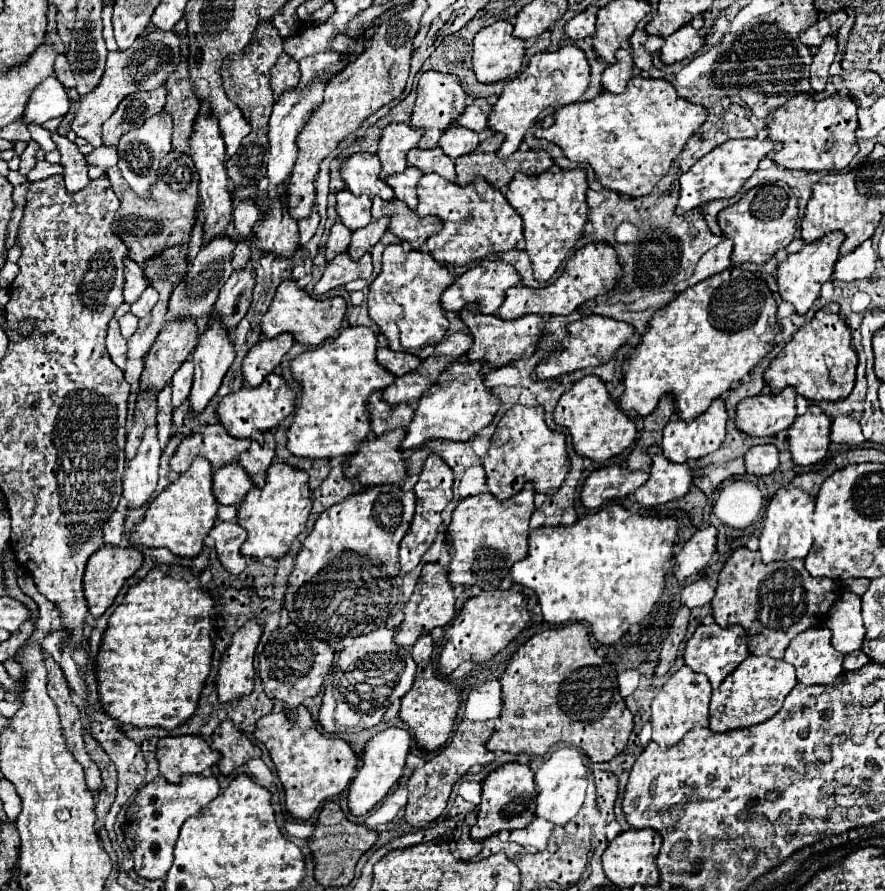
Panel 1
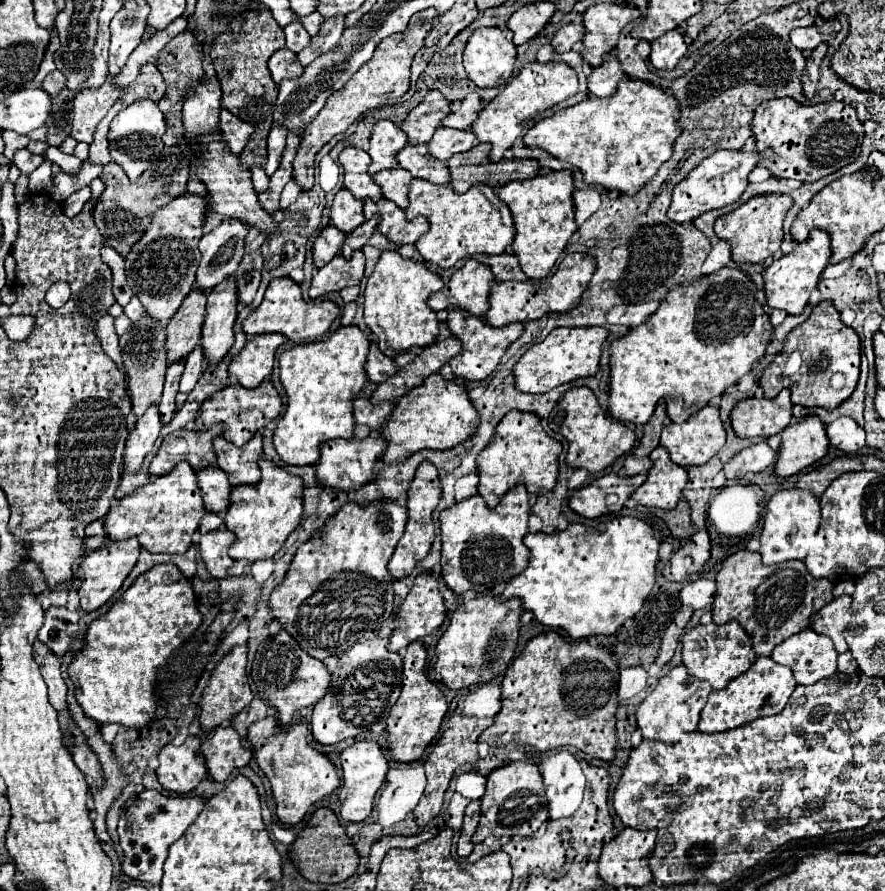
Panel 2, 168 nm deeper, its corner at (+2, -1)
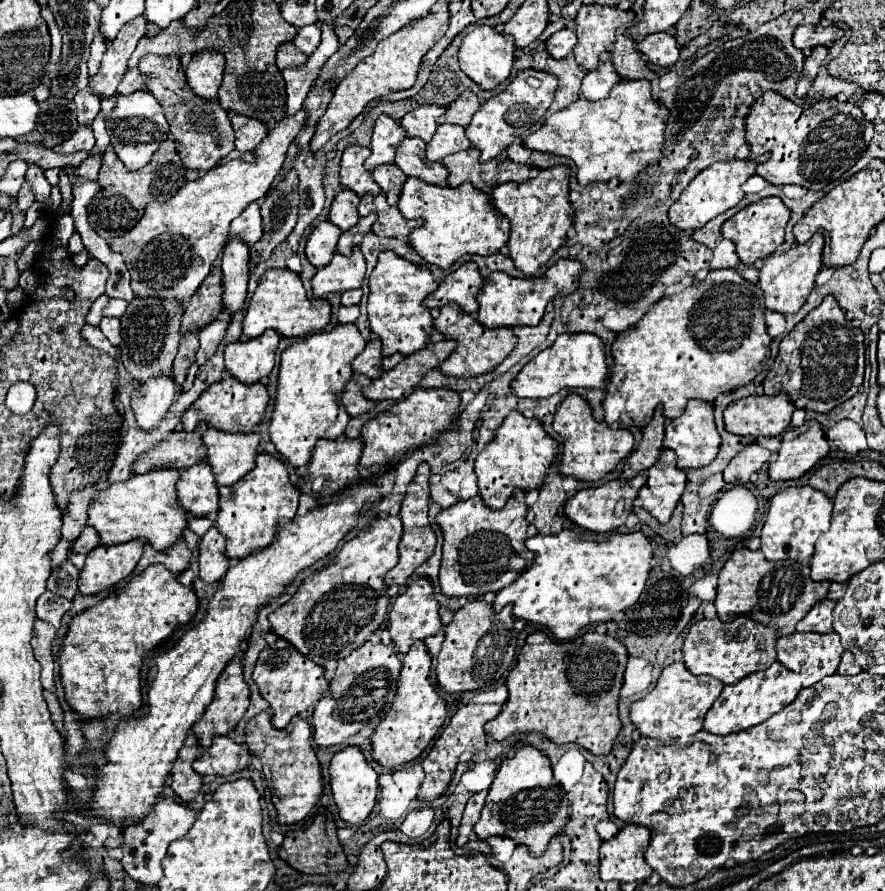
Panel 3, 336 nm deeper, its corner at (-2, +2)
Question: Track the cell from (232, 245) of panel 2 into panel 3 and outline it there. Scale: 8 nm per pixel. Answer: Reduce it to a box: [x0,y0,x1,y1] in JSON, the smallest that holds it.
[230,202,262,246]

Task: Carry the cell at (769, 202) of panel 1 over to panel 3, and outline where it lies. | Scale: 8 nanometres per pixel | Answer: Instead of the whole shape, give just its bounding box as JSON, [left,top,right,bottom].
[722,198,790,266]

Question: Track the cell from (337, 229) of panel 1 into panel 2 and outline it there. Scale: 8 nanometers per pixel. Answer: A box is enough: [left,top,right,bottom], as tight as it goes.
[312,225,346,267]

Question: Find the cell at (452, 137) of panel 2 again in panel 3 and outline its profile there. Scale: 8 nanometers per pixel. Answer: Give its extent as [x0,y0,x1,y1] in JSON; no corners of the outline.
[426,124,470,162]

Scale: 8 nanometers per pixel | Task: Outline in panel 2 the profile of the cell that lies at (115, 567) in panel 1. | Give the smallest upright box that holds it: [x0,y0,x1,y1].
[78,539,140,613]

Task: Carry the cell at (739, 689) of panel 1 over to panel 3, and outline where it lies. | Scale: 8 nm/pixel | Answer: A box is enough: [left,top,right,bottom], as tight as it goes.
[704,662,802,736]

